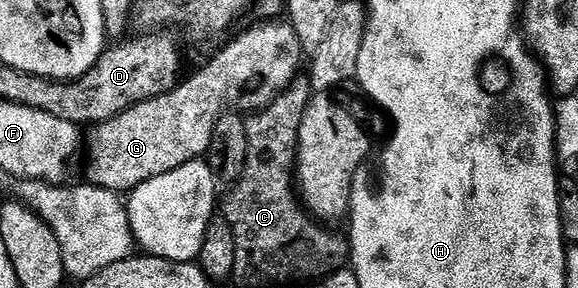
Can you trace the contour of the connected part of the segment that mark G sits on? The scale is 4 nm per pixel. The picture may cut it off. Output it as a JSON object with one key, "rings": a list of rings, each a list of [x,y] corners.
{"rings":[[[282,21],[282,23],[263,23],[260,27],[251,27],[248,29],[244,35],[239,35],[235,40],[232,41],[228,47],[223,47],[203,68],[200,69],[196,75],[191,75],[182,80],[178,85],[175,86],[169,93],[164,95],[158,95],[152,99],[147,99],[143,103],[134,103],[129,109],[122,111],[117,117],[113,117],[109,121],[104,123],[94,124],[90,128],[91,136],[86,136],[85,139],[85,151],[87,147],[87,179],[86,182],[92,187],[100,187],[106,191],[113,191],[116,193],[129,193],[137,185],[141,185],[145,181],[149,181],[153,177],[161,177],[161,173],[169,173],[173,169],[177,169],[181,165],[185,165],[189,161],[198,159],[200,157],[206,156],[211,150],[211,138],[213,137],[213,129],[215,128],[216,121],[221,118],[224,114],[227,99],[239,99],[243,95],[243,90],[251,83],[251,103],[255,109],[266,109],[271,106],[276,95],[285,91],[288,85],[296,78],[297,72],[295,70],[299,67],[299,62],[304,62],[305,56],[302,51],[301,42],[298,41],[297,33],[291,27],[290,23],[287,21]]]}

